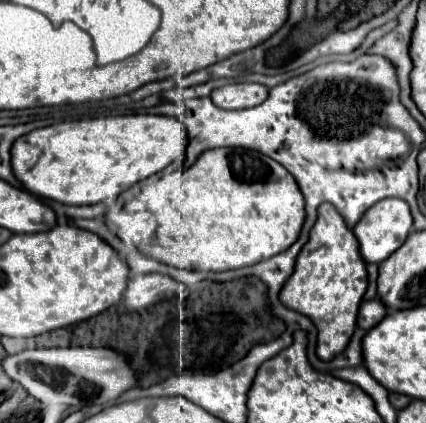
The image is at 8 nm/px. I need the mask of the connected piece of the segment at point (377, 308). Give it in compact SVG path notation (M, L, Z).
M380 299L364 301L360 307L360 315L358 315L358 327L372 329L384 319L384 315L386 315L386 305Z

